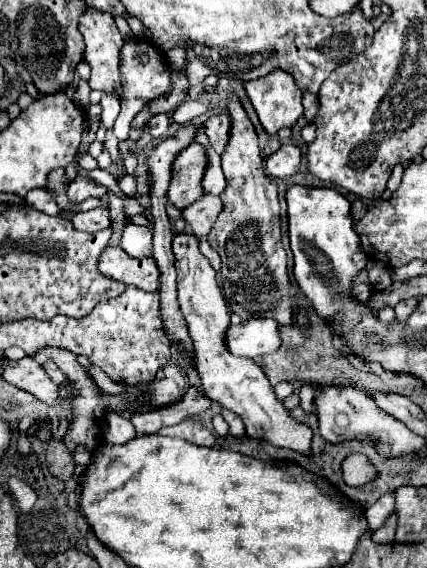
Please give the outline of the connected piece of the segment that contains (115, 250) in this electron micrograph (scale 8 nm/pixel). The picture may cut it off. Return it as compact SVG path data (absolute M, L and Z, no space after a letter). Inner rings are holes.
M107 247L99 255L99 273L121 281L125 285L135 285L143 291L159 289L159 271L153 259L131 259L121 251L121 247Z

